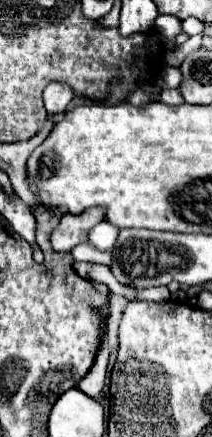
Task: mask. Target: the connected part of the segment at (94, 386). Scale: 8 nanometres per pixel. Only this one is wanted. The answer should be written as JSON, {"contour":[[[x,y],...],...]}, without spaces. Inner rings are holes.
{"contour":[[[104,338],[104,340],[102,340],[102,348],[100,348],[100,352],[98,352],[98,356],[96,356],[96,362],[94,362],[92,370],[78,382],[78,388],[80,388],[84,394],[96,398],[96,396],[102,392],[102,388],[104,388],[106,366],[108,366],[108,350],[106,350],[106,338]]]}

